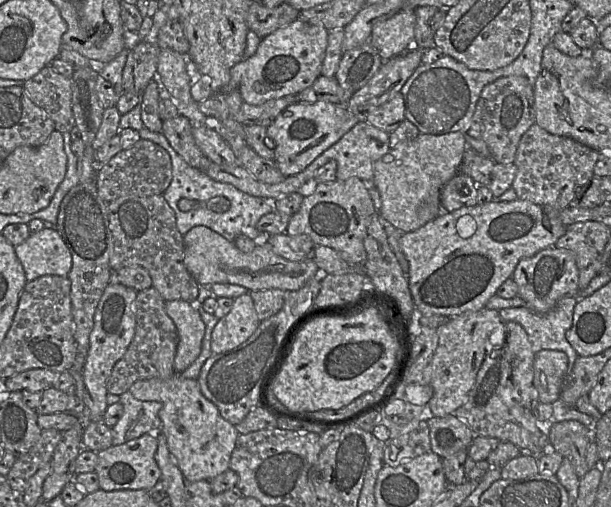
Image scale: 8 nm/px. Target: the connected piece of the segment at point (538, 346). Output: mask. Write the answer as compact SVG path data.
M564 297L546 313L536 313L526 306L498 311L503 322L516 322L524 328L534 354L541 350L559 350L566 353L569 373L579 357L565 337L572 326L577 301L576 297Z

